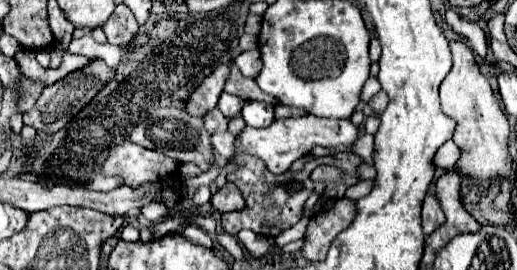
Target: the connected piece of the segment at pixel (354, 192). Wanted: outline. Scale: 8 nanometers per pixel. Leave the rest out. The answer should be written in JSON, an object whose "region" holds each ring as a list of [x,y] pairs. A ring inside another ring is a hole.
{"region":[[[364,180],[364,182],[358,182],[354,186],[350,186],[344,194],[344,198],[350,198],[350,200],[358,200],[362,196],[366,196],[368,192],[372,190],[372,180]]]}

